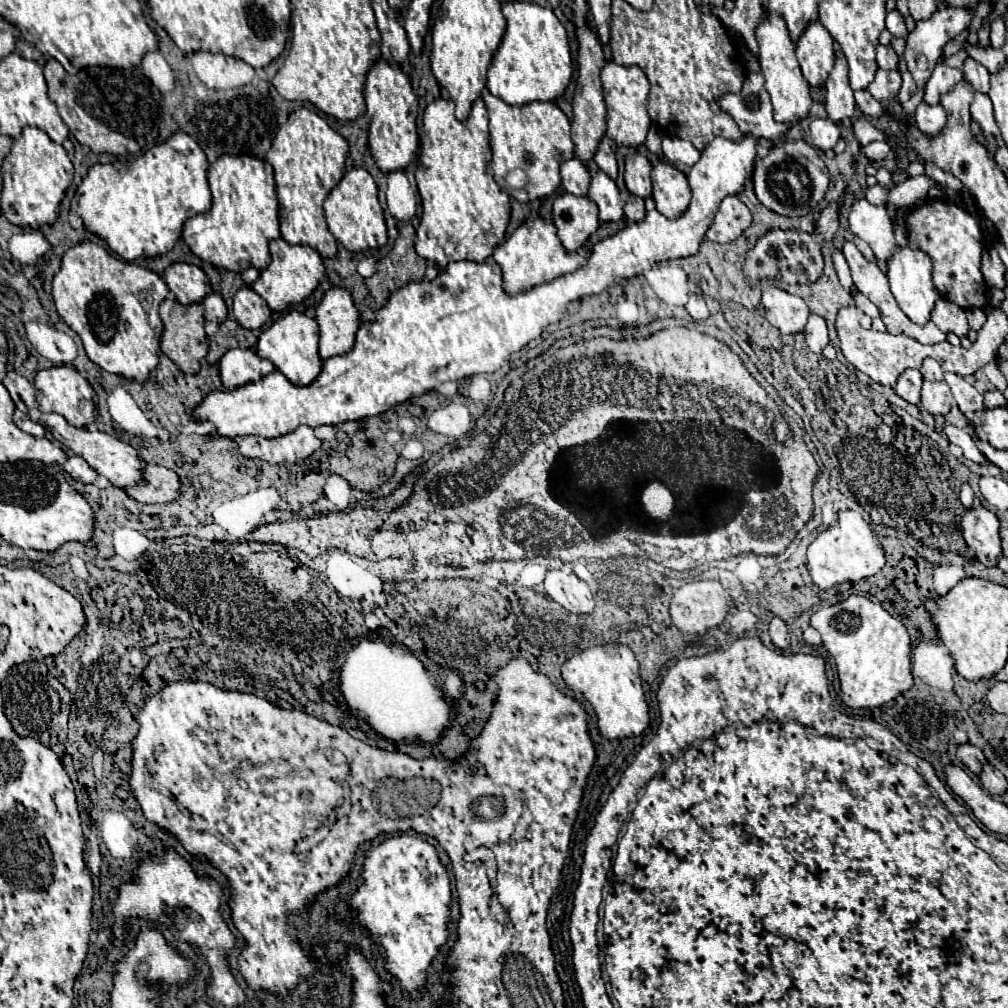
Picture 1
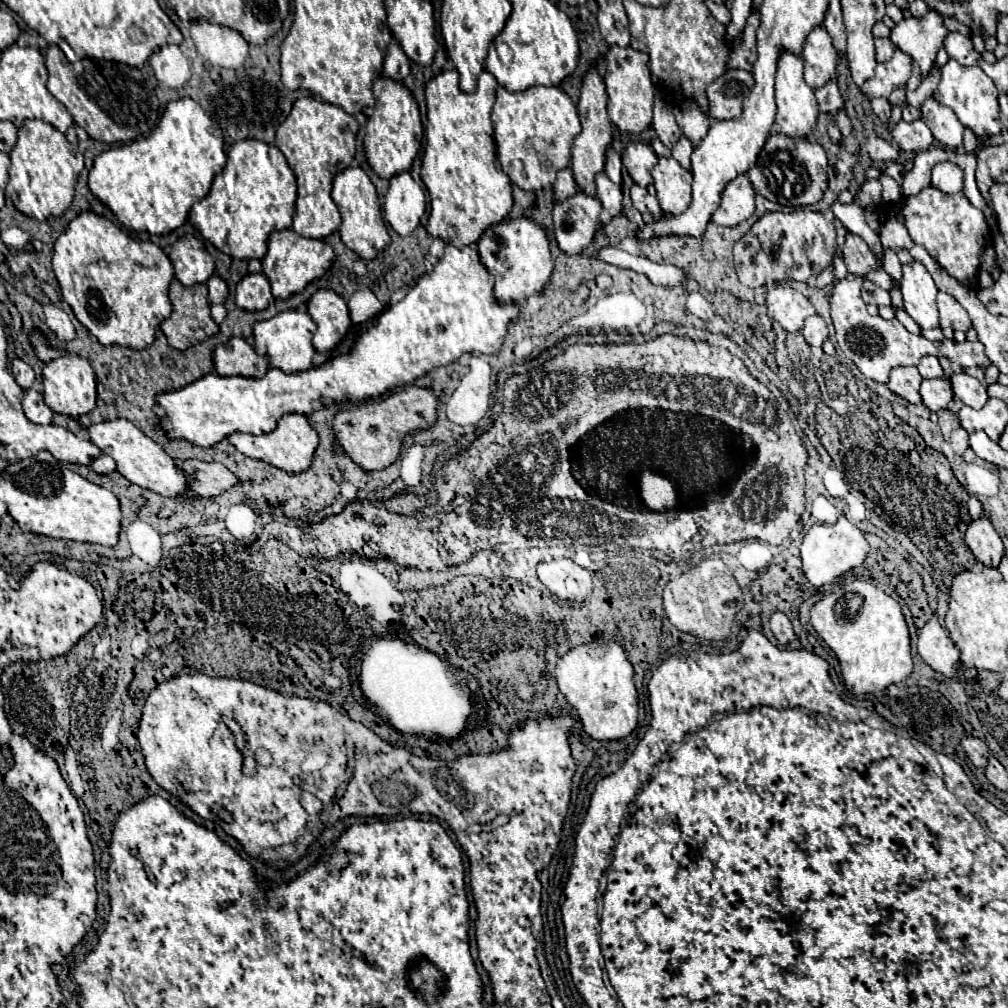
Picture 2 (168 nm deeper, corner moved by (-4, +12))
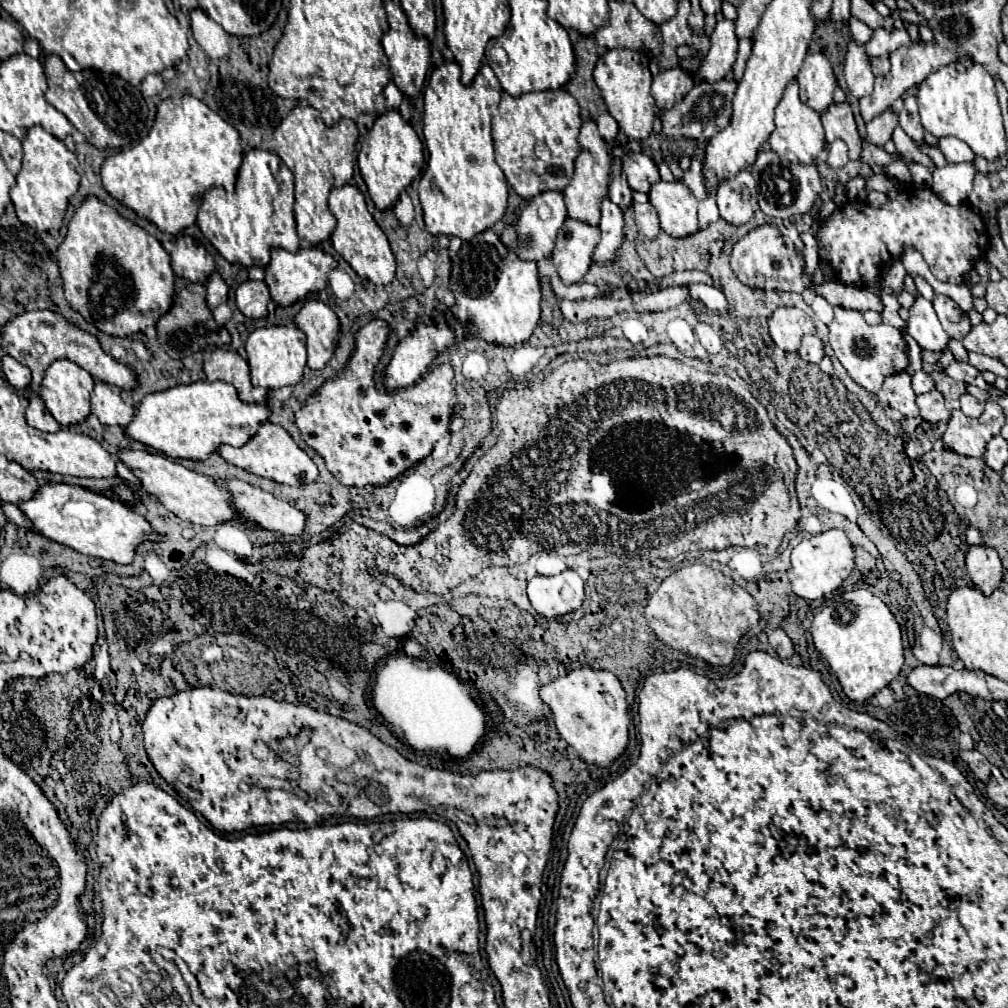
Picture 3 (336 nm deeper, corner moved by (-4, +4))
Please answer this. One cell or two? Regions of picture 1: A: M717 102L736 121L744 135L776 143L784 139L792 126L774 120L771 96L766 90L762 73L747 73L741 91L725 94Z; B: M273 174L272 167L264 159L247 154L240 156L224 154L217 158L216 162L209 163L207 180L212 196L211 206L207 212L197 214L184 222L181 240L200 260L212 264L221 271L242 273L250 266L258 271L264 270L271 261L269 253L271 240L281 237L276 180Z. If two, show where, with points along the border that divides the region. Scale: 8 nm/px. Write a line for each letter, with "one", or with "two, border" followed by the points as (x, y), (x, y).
A: one
B: one

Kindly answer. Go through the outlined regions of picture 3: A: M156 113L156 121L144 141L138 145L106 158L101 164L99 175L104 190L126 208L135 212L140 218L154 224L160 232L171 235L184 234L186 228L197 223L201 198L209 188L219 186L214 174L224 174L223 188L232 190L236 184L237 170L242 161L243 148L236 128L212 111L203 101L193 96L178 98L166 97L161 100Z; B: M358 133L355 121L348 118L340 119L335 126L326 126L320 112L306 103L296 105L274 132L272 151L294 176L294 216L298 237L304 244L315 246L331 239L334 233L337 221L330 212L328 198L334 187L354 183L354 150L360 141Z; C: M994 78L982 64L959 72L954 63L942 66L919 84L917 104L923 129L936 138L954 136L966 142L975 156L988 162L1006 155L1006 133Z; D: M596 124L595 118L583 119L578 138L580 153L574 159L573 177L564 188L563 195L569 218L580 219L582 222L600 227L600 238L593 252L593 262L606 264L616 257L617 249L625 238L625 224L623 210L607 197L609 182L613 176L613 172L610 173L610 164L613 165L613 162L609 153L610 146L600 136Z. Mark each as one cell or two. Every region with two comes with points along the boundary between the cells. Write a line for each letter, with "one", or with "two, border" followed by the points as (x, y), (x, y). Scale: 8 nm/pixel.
A: one
B: one
C: one
D: two, border (607, 197), (600, 203), (598, 224)

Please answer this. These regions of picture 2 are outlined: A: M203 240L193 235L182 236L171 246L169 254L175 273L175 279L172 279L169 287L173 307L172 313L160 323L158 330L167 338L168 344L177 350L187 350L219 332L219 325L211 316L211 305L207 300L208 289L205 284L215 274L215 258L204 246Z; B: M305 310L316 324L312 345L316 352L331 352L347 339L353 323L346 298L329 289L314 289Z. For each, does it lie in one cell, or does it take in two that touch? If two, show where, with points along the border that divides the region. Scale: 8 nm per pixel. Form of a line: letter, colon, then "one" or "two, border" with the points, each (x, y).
A: two, border (175, 279), (185, 285), (192, 285), (198, 282), (204, 283)
B: one

